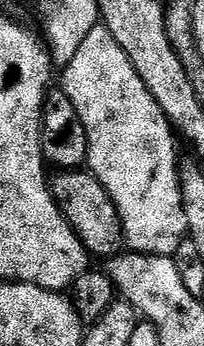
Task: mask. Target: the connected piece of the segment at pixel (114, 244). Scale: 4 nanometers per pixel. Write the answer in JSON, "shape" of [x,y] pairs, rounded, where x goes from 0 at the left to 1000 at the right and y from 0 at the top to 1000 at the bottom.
{"shape":[[[289,491],[245,523],[250,558],[299,607],[299,618],[338,642],[338,653],[377,676],[377,688],[426,714],[451,743],[539,746],[608,725],[613,685],[603,645],[583,636],[583,610],[534,572],[515,538],[436,491]]]}

